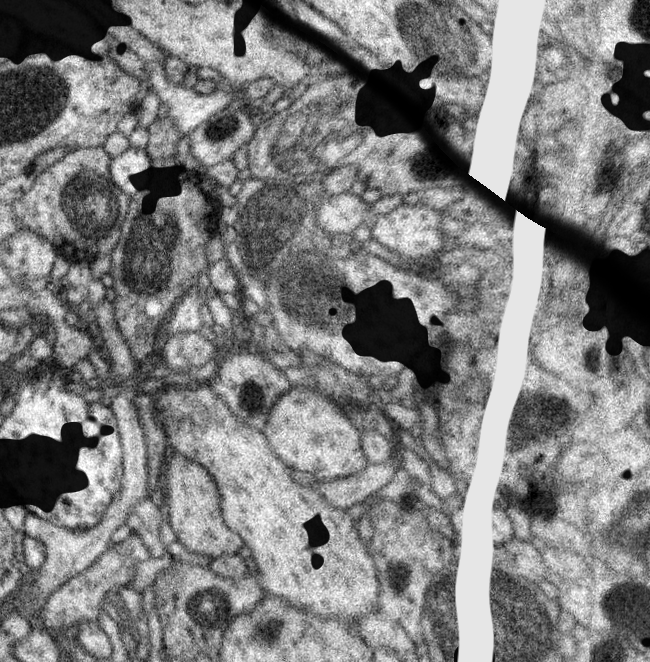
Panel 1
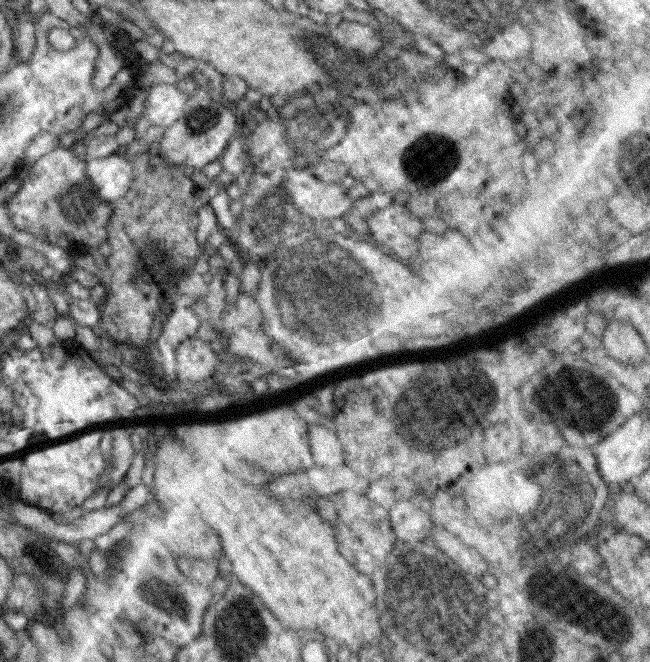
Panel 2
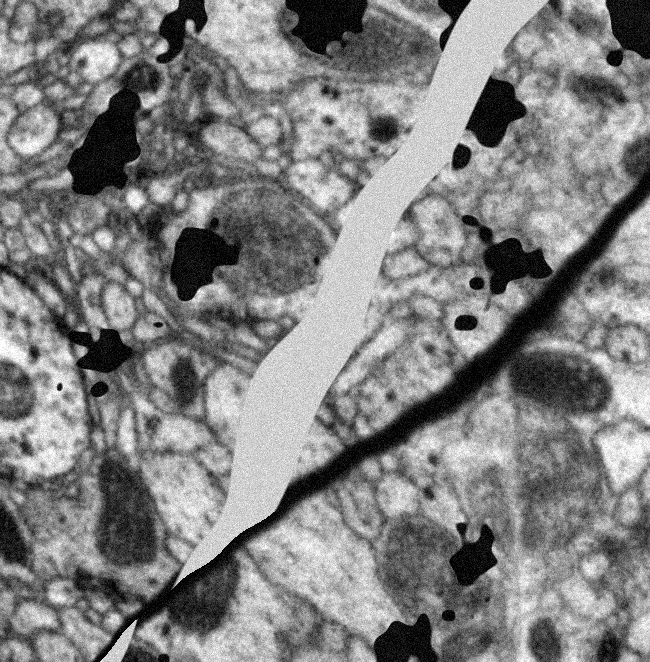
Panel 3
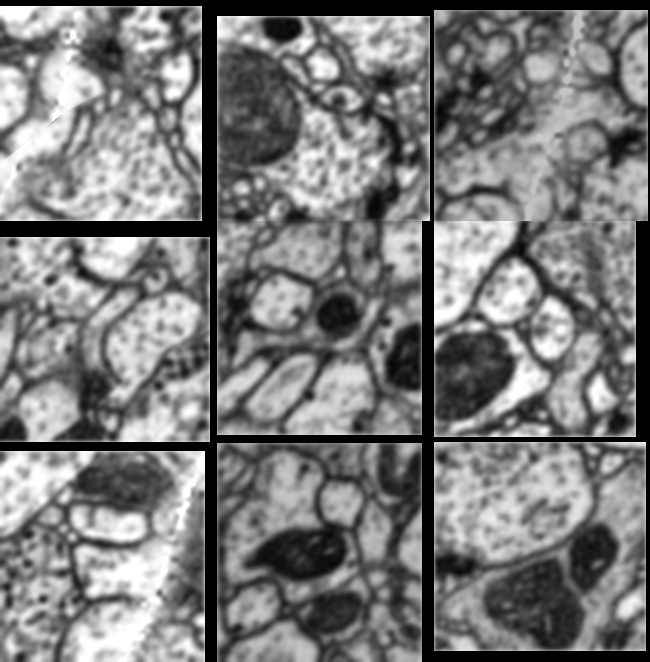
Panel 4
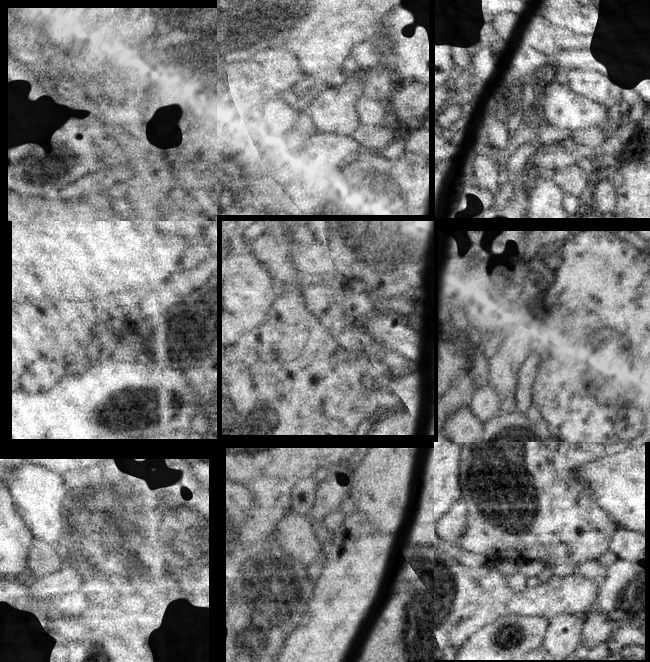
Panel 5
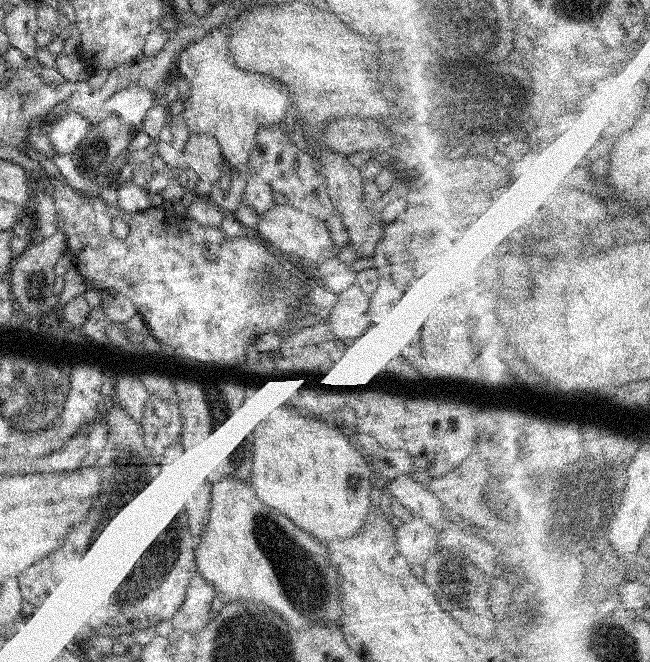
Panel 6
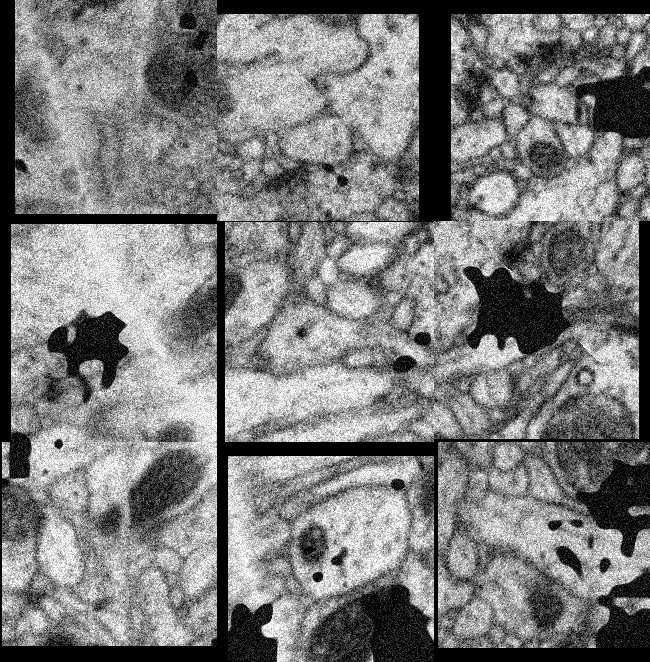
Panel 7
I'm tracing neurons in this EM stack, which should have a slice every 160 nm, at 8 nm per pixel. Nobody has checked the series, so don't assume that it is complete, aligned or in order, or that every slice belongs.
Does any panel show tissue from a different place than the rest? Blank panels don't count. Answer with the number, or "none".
4

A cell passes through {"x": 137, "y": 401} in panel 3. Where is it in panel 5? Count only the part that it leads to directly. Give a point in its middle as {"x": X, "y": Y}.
{"x": 465, "y": 429}

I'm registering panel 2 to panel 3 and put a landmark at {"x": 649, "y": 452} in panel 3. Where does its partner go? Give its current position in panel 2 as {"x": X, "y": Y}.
{"x": 646, "y": 466}

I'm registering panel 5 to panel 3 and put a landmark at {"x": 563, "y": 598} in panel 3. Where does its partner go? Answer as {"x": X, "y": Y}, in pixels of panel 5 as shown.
{"x": 108, "y": 622}

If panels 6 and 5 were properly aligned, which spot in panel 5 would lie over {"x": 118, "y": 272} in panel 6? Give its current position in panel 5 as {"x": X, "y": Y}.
{"x": 476, "y": 177}

